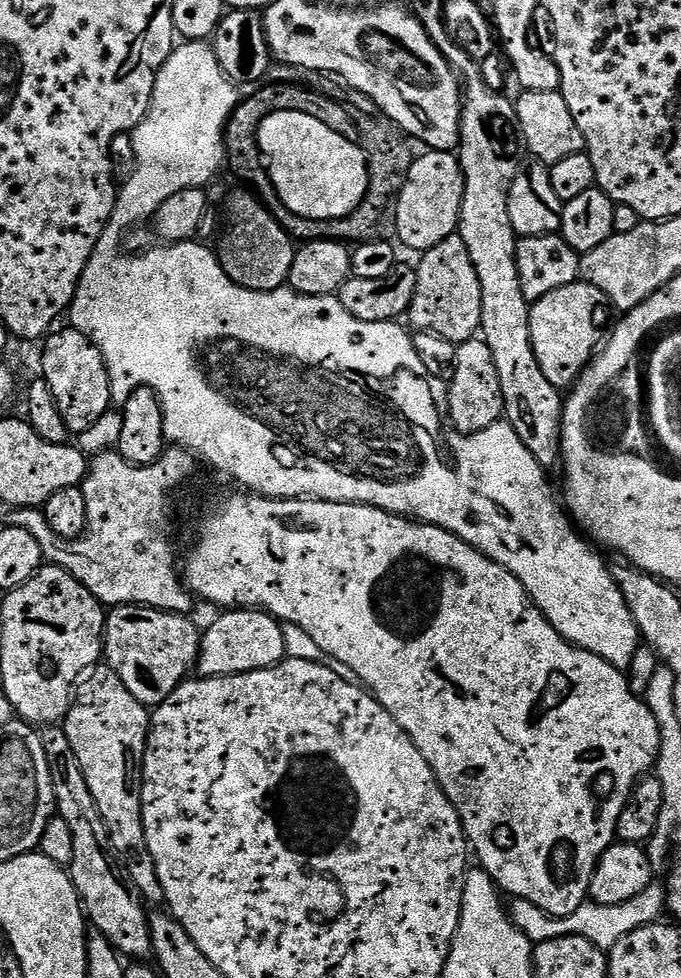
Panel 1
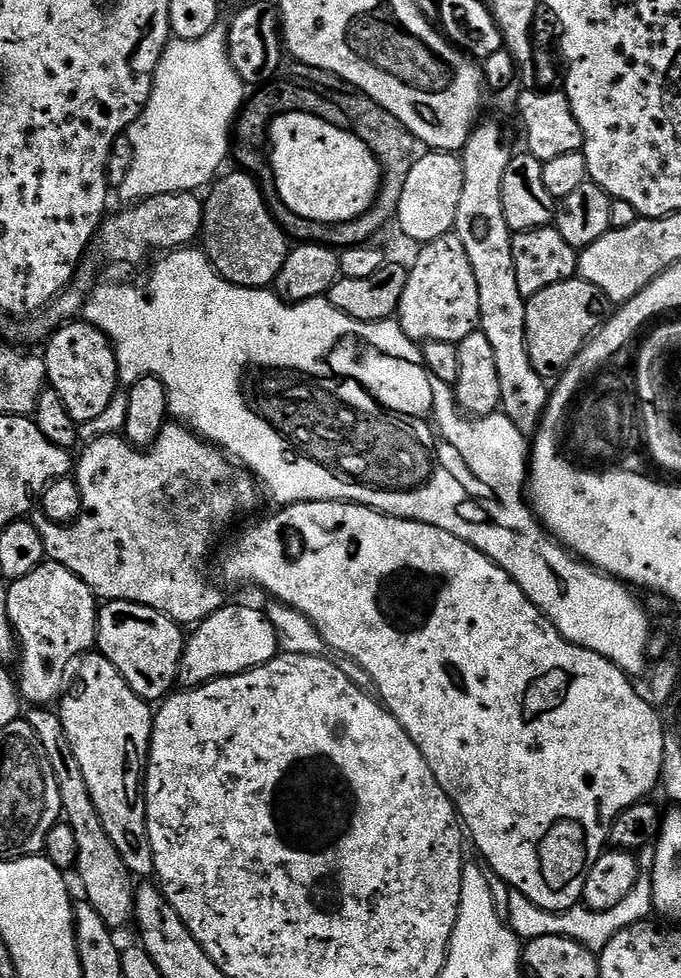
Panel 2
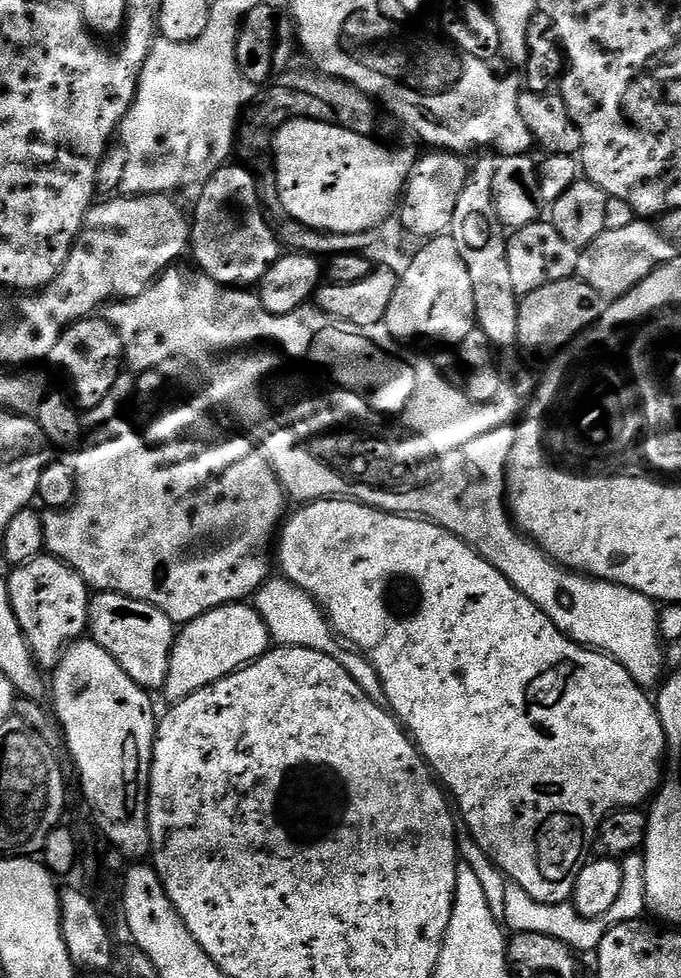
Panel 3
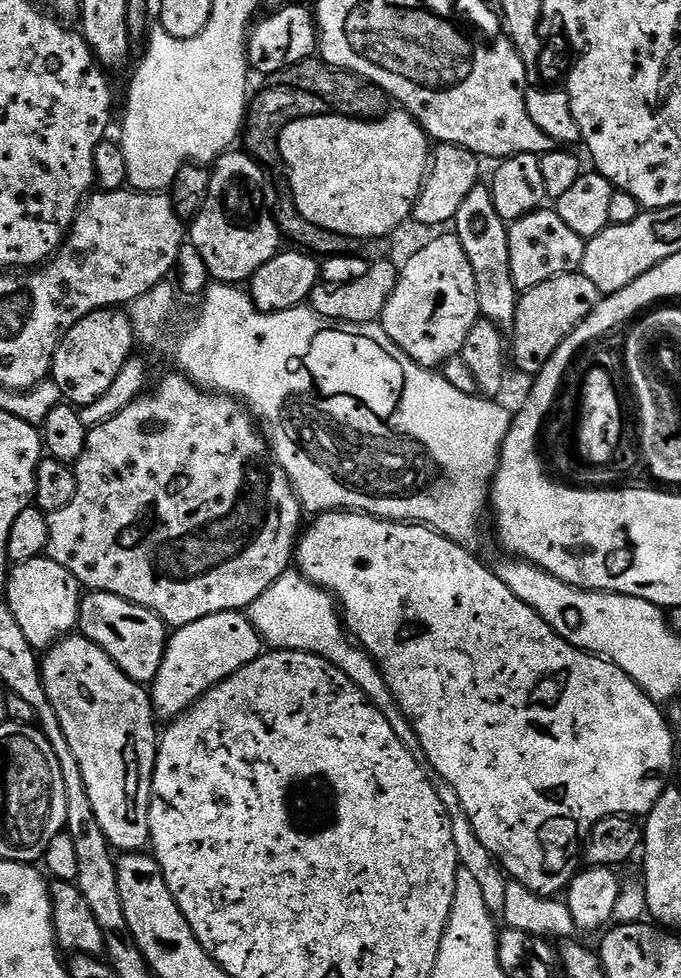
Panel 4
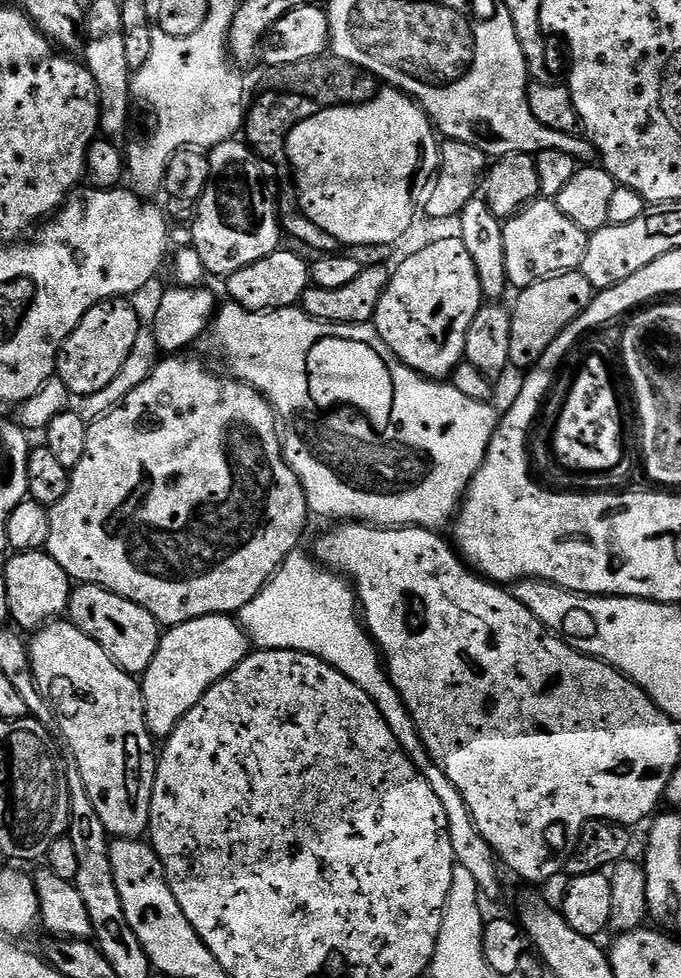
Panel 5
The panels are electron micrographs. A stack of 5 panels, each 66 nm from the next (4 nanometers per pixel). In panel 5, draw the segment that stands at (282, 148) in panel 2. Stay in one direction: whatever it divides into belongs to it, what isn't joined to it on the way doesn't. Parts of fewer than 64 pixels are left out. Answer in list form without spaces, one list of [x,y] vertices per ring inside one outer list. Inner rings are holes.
[[[387,86],[381,87],[374,98],[367,100],[365,104],[342,104],[339,106],[324,106],[316,111],[313,116],[306,118],[306,122],[298,122],[294,130],[288,135],[288,164],[296,175],[296,192],[300,195],[299,211],[314,222],[314,226],[322,226],[326,234],[330,234],[341,245],[351,246],[353,244],[383,244],[385,246],[395,245],[410,230],[410,226],[418,218],[416,212],[416,196],[412,191],[416,188],[416,180],[424,184],[435,177],[440,166],[440,150],[442,144],[438,139],[438,133],[432,124],[431,118],[424,113],[424,109],[416,103],[412,97],[405,92],[399,92],[397,88]]]

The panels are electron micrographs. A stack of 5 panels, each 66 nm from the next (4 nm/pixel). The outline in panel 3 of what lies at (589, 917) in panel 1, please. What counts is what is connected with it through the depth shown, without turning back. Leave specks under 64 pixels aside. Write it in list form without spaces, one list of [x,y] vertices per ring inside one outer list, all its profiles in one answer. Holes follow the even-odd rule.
[[[626,878],[622,882],[622,890],[618,890],[618,898],[610,910],[606,910],[604,916],[598,918],[586,918],[578,914],[578,910],[571,902],[567,904],[539,904],[522,886],[509,882],[506,886],[505,913],[506,918],[502,921],[503,927],[509,933],[525,932],[526,934],[546,934],[550,938],[558,938],[558,942],[566,942],[573,952],[577,954],[595,953],[597,946],[609,928],[622,922],[639,920],[645,915],[646,907],[644,895],[646,894],[646,882],[642,878]]]

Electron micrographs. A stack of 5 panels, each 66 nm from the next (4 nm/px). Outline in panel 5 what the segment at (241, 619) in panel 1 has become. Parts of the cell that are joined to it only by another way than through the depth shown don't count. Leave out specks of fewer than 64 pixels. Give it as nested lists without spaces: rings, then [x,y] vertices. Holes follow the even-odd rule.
[[[231,615],[203,616],[190,622],[173,624],[161,635],[160,645],[150,662],[150,666],[142,674],[144,690],[144,713],[146,726],[153,738],[166,738],[176,729],[178,722],[193,706],[199,702],[225,676],[229,676],[237,666],[249,655],[250,641],[248,635],[240,627],[239,619]]]

